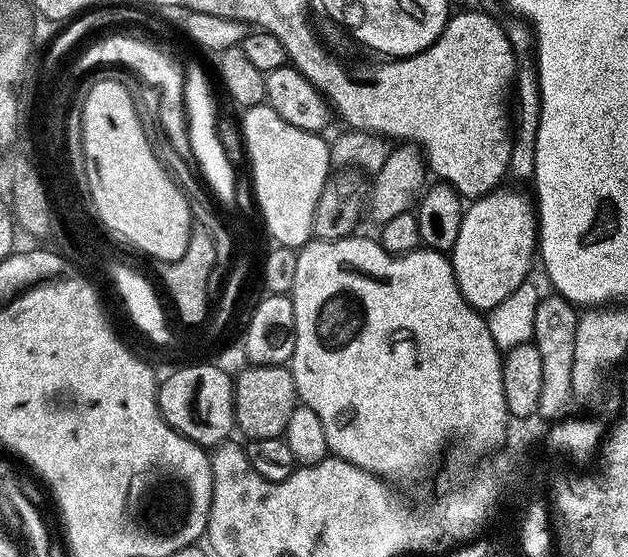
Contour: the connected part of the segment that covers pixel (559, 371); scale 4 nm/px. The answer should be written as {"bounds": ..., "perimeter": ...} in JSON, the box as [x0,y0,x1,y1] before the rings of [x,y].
{"bounds":[534,292,579,420],"perimeter":[[[554,292],[548,293],[547,295],[540,297],[539,303],[537,304],[537,316],[535,317],[535,336],[534,336],[534,344],[535,347],[541,352],[541,368],[545,368],[545,380],[547,381],[542,385],[541,390],[541,404],[539,405],[538,417],[549,418],[548,420],[560,420],[566,419],[568,417],[569,411],[567,409],[570,408],[571,402],[573,403],[573,384],[571,381],[573,380],[573,348],[575,347],[575,341],[577,340],[577,324],[579,323],[579,314],[577,313],[576,307],[571,305],[569,300],[565,300],[560,294],[556,294]]]}

